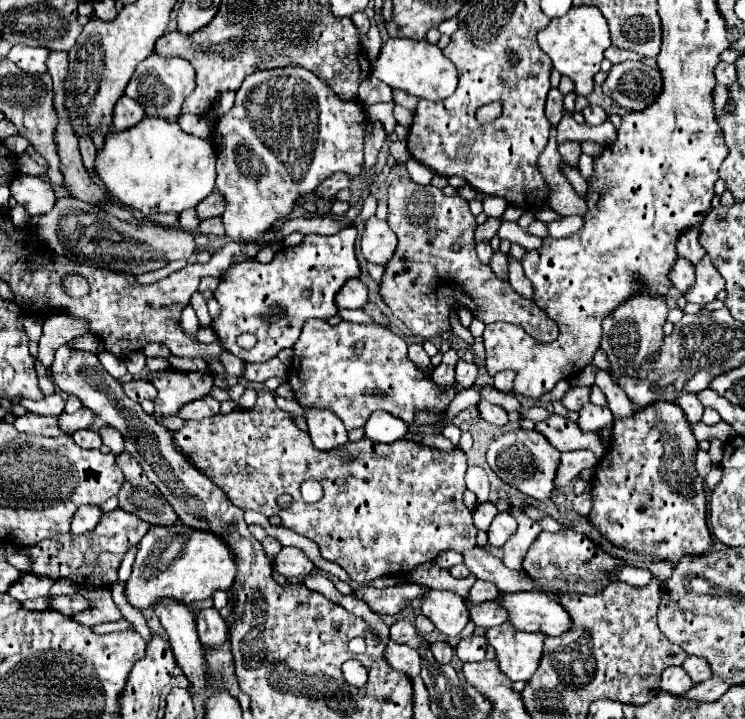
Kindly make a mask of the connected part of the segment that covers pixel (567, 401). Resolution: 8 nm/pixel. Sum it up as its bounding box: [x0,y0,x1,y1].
[562,385,590,411]

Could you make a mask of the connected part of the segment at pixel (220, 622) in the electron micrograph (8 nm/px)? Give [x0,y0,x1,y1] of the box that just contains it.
[196,607,228,649]

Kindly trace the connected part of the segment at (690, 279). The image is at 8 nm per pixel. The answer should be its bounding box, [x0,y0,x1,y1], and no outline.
[670,257,694,293]

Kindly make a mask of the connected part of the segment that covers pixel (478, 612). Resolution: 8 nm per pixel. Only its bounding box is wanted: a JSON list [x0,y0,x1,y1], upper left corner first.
[470,601,508,627]

